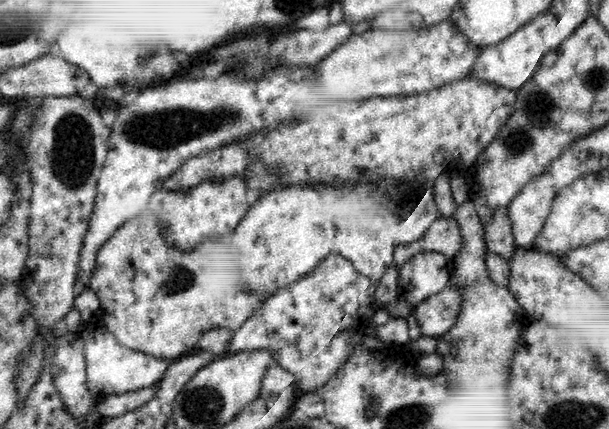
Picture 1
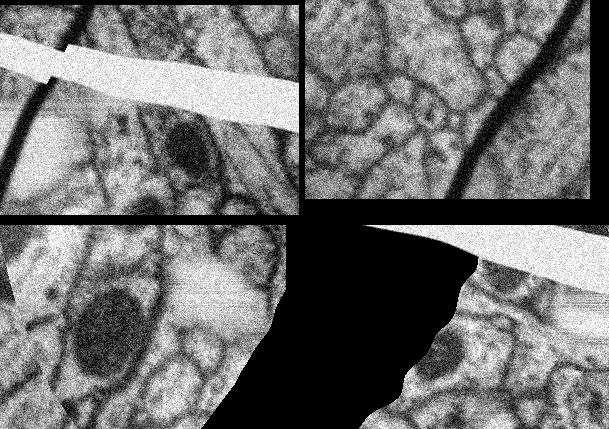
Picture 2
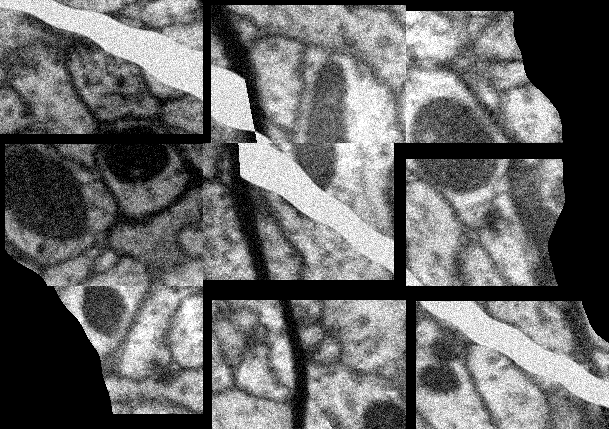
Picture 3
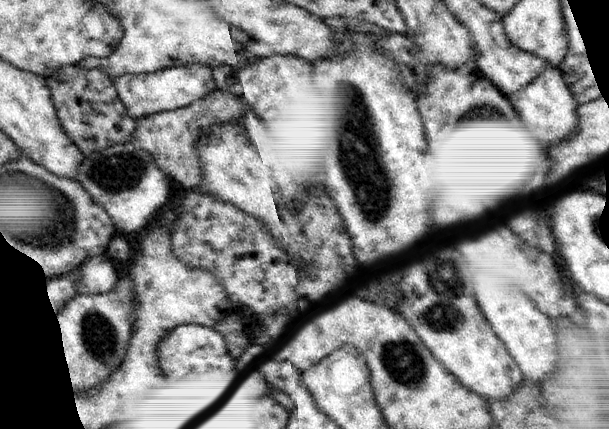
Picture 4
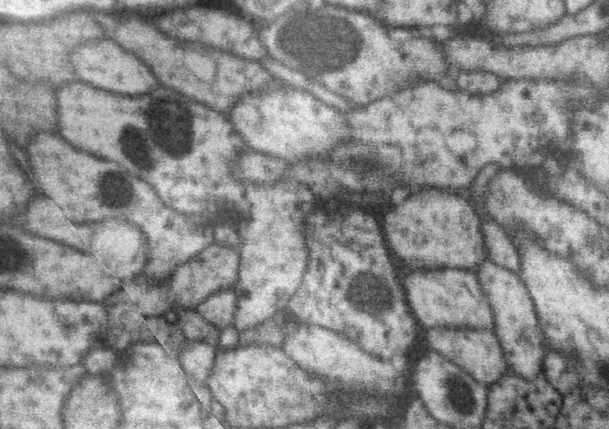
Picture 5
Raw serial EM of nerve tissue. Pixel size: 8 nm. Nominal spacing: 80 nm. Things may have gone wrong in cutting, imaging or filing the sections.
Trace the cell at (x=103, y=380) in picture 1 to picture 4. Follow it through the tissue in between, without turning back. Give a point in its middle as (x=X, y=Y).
(x=140, y=96)

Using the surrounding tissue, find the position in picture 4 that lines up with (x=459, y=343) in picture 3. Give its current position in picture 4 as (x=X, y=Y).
(x=465, y=277)

